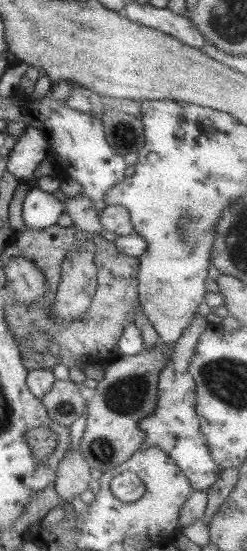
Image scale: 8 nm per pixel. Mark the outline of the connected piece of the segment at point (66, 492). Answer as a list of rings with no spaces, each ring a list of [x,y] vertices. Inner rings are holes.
[[[69,444],[69,449],[58,466],[56,479],[53,483],[53,488],[59,497],[70,503],[72,497],[84,493],[88,489],[88,481],[90,481],[89,469],[80,451],[71,450]]]

